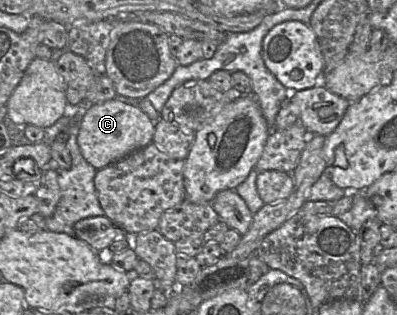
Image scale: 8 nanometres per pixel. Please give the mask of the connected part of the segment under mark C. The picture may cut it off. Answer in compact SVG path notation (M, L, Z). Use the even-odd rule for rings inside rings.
M118 98L88 108L80 122L77 143L84 159L100 170L152 143L155 124L136 104Z

